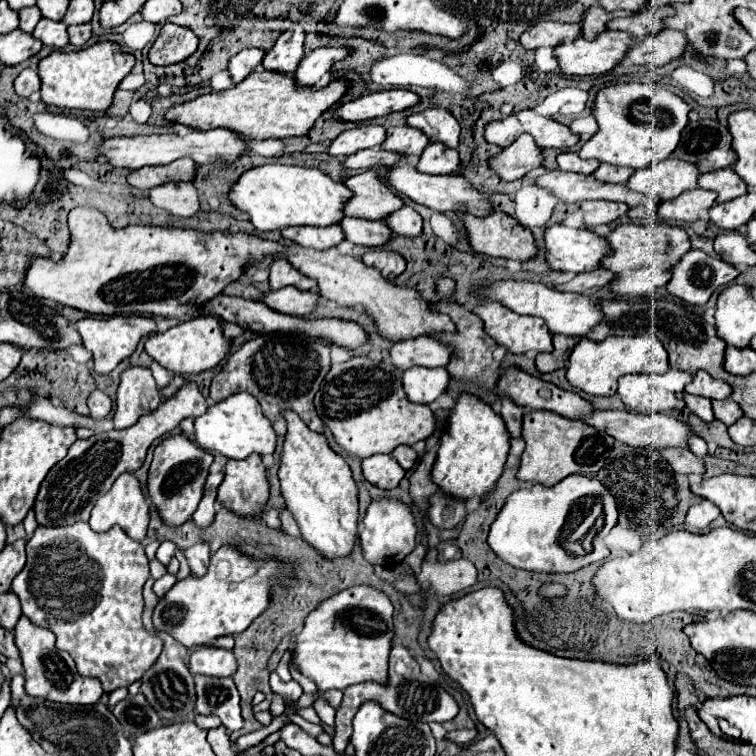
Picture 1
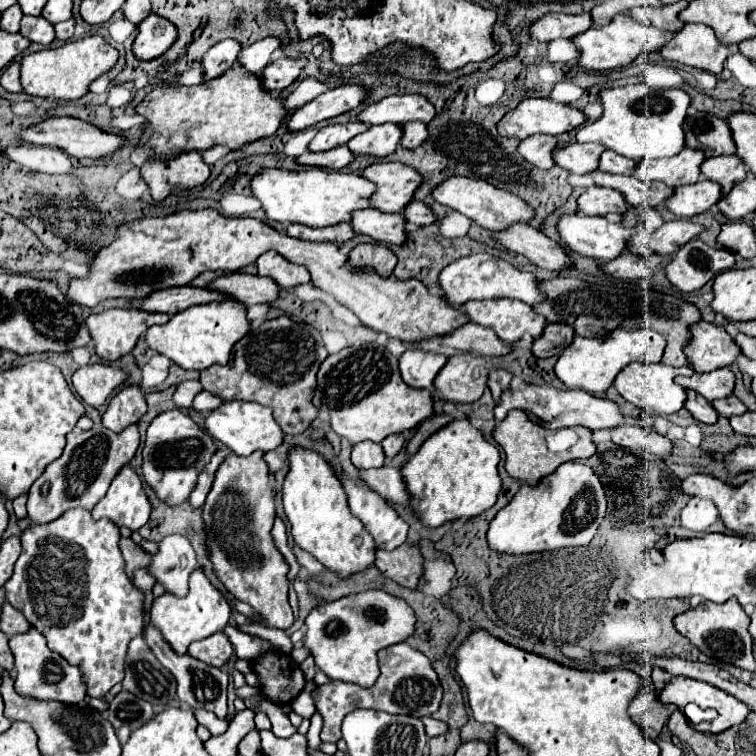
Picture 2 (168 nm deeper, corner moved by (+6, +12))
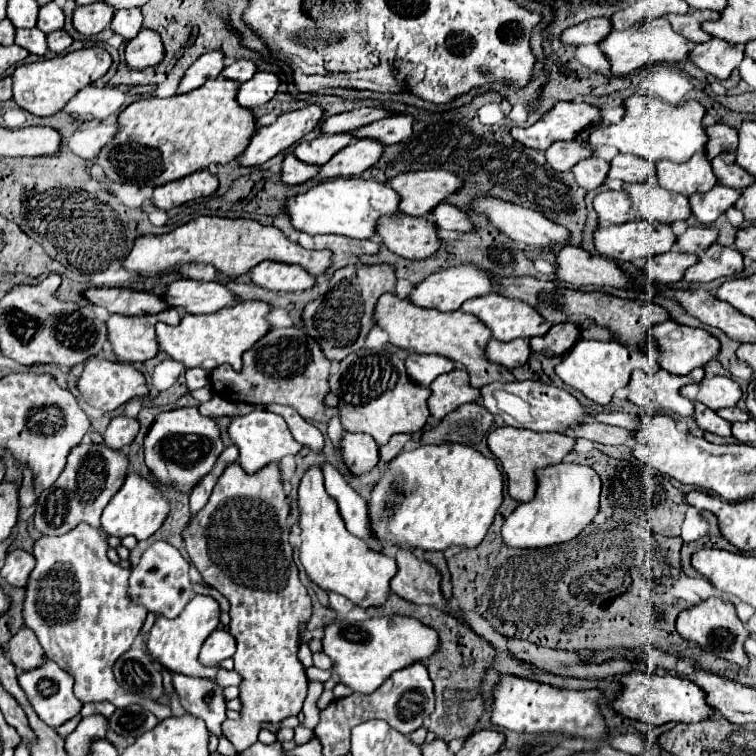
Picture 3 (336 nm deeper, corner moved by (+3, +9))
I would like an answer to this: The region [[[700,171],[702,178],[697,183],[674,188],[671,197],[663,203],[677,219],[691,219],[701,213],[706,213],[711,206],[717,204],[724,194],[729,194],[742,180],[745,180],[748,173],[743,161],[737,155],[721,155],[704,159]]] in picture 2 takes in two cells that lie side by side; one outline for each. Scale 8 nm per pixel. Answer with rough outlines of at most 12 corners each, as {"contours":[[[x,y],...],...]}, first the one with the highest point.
{"contours":[[[737,155],[704,159],[702,178],[729,194],[748,173]],[[701,178],[674,188],[663,203],[677,219],[706,213],[722,197]]]}

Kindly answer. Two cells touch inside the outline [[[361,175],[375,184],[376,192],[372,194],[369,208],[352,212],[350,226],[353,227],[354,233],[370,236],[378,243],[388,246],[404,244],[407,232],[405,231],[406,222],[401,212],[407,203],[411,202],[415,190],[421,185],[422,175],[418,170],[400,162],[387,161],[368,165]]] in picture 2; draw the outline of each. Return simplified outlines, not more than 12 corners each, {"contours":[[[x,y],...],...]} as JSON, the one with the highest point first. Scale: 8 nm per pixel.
{"contours":[[[400,162],[371,164],[376,186],[370,207],[402,212],[422,183]],[[352,212],[354,233],[386,245],[407,239],[402,213]]]}

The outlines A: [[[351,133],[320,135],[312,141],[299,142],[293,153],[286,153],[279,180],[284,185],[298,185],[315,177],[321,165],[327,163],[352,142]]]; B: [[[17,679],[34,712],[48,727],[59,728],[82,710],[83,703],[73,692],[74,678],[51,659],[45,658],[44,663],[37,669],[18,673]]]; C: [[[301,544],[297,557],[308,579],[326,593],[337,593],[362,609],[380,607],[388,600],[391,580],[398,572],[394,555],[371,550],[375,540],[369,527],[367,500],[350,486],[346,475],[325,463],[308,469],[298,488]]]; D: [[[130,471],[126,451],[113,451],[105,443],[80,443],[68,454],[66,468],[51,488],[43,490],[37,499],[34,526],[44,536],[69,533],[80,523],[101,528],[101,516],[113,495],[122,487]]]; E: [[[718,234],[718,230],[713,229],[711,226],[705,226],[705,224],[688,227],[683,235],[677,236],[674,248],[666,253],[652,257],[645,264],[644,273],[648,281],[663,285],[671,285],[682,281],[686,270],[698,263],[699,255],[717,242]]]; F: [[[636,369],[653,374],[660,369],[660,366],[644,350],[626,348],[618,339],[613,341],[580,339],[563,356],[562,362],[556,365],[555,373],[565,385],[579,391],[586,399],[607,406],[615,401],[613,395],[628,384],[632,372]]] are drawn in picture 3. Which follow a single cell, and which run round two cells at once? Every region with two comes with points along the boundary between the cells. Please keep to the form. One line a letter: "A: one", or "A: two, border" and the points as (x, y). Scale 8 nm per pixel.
A: two, border (293, 153), (303, 162), (319, 166)
B: one
C: two, border (321, 467), (323, 486), (335, 502), (344, 526), (369, 547)
D: one
E: two, border (674, 248), (694, 252), (698, 256)
F: one

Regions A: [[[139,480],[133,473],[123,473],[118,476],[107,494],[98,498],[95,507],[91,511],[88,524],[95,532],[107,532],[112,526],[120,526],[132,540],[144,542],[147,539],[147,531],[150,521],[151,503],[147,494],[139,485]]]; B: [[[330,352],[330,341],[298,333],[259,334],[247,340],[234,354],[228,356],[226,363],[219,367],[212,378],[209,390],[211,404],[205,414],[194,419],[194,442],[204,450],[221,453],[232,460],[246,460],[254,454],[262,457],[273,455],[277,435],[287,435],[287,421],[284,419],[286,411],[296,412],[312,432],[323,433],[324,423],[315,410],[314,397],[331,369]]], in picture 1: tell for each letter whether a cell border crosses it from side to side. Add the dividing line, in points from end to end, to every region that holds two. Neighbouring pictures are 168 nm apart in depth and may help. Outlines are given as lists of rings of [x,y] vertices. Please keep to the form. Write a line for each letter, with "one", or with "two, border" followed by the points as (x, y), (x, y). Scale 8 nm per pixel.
A: one
B: two, border (211, 403), (221, 402), (238, 391), (247, 391), (260, 406), (276, 435)

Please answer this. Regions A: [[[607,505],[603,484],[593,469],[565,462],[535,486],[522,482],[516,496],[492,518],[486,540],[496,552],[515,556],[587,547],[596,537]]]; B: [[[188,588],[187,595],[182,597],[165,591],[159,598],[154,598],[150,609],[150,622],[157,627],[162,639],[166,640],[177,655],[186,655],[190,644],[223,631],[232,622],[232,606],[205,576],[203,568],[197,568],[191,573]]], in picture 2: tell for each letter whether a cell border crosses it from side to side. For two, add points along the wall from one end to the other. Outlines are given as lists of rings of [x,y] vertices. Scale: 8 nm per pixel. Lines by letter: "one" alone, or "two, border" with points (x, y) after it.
A: one
B: one

